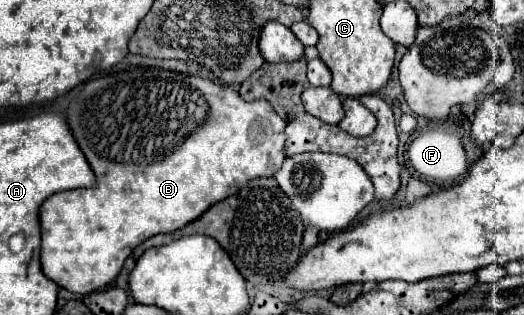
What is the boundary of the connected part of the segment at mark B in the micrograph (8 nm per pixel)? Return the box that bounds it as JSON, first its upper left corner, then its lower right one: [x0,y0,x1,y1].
[40,66,286,294]

